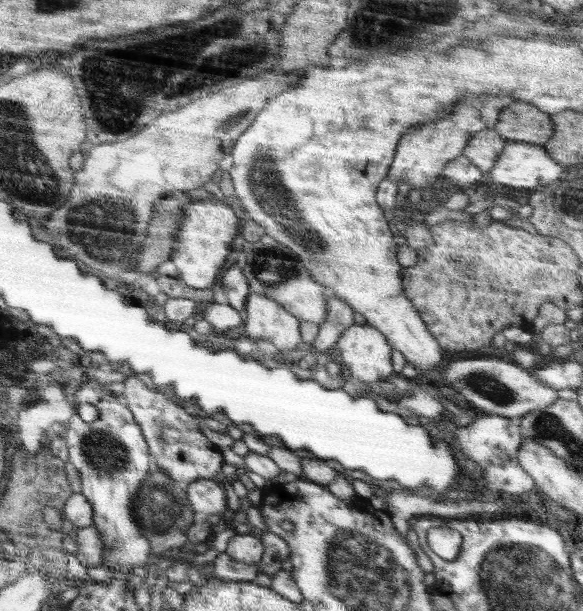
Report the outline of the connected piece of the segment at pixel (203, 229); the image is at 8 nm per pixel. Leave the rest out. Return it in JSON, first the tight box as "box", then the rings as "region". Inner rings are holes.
{"box":[171,198,241,288],"region":[[[208,198],[194,200],[184,208],[176,232],[176,246],[171,258],[178,268],[178,278],[192,288],[211,288],[221,273],[226,256],[233,250],[232,240],[241,230],[236,213],[224,202],[210,202]]]}

